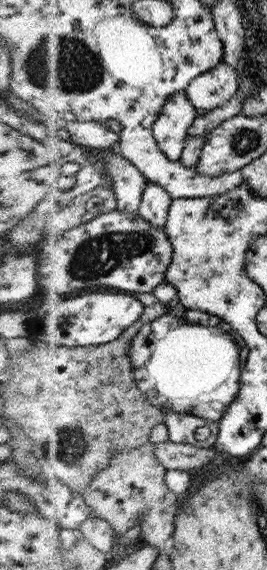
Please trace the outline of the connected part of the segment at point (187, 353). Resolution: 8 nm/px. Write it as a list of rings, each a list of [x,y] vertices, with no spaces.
[[[170,313],[142,326],[132,339],[131,345],[132,364],[137,371],[140,386],[148,400],[162,410],[172,409],[172,412],[192,414],[220,422],[232,403],[236,403],[236,399],[240,397],[243,348],[223,328],[197,325],[190,322],[186,316],[177,317]]]

